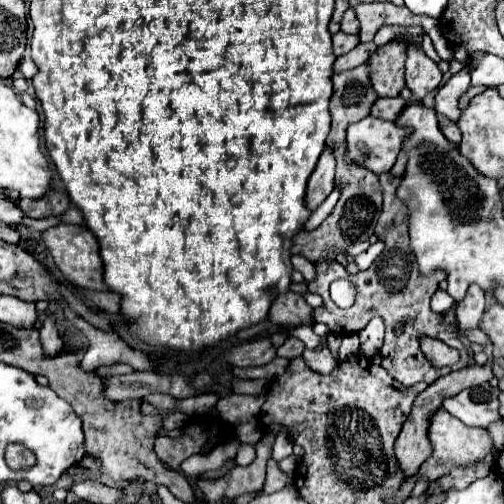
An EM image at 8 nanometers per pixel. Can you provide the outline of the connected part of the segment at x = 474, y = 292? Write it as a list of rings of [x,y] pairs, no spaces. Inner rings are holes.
[[[470,286],[464,300],[454,304],[454,312],[456,312],[456,320],[458,320],[458,328],[460,330],[474,330],[480,326],[482,314],[486,308],[486,300],[484,300],[484,292],[478,286]]]

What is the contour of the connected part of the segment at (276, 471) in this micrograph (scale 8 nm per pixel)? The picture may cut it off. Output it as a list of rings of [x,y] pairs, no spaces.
[[[270,458],[270,460],[268,460],[268,472],[266,472],[266,482],[264,482],[262,494],[272,494],[272,492],[276,492],[276,490],[282,490],[288,480],[290,480],[290,476],[284,474],[284,472],[278,468],[278,460]]]

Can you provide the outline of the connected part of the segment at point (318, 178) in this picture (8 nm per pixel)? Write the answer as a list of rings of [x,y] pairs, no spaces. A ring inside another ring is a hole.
[[[324,148],[310,180],[308,180],[308,190],[306,190],[306,202],[312,210],[316,210],[332,192],[334,186],[334,170],[336,170],[336,160],[334,160],[334,150]]]

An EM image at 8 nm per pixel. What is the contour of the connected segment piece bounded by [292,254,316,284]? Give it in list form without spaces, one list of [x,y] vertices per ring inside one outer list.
[[[294,256],[292,258],[292,266],[304,276],[304,280],[310,284],[312,280],[314,280],[314,276],[316,276],[316,268],[314,268],[314,264],[312,262],[308,262],[306,258],[302,258],[302,256]]]

